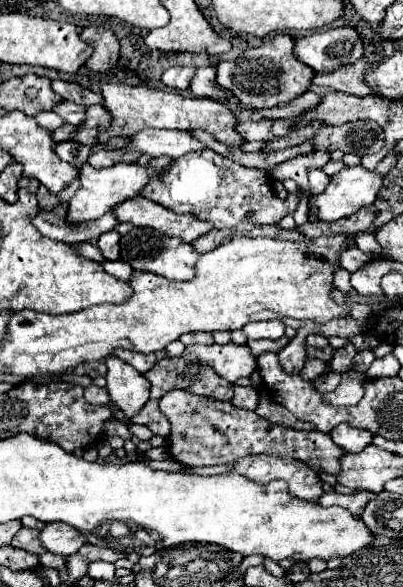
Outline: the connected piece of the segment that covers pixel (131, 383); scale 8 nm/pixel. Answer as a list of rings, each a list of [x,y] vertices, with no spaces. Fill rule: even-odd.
[[[115,356],[107,357],[105,364],[106,389],[111,396],[111,404],[115,404],[125,414],[127,426],[133,436],[137,436],[139,440],[149,440],[153,436],[151,430],[147,426],[131,422],[131,418],[139,412],[139,406],[145,406],[145,402],[149,400],[149,380]]]

